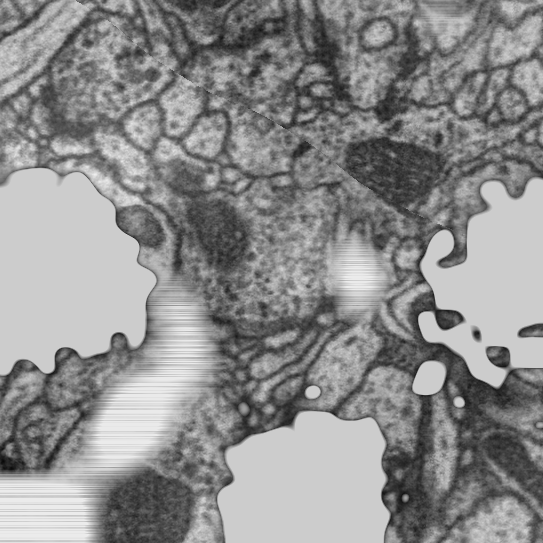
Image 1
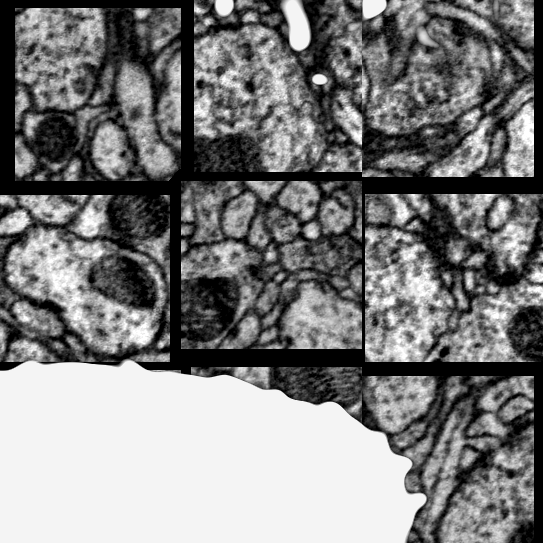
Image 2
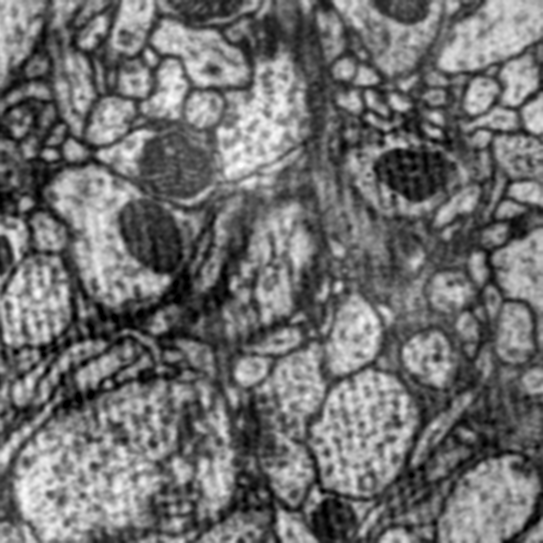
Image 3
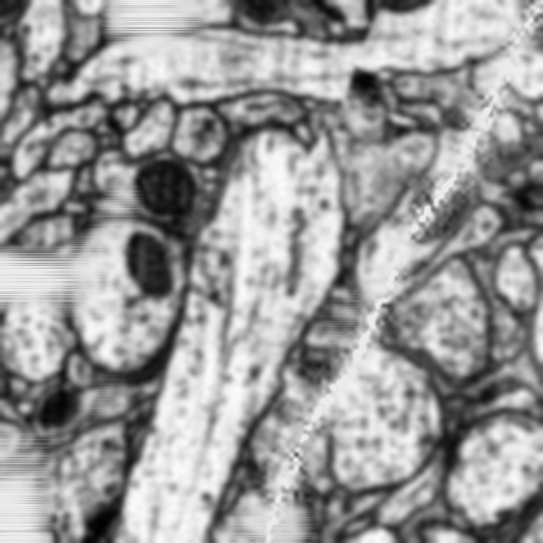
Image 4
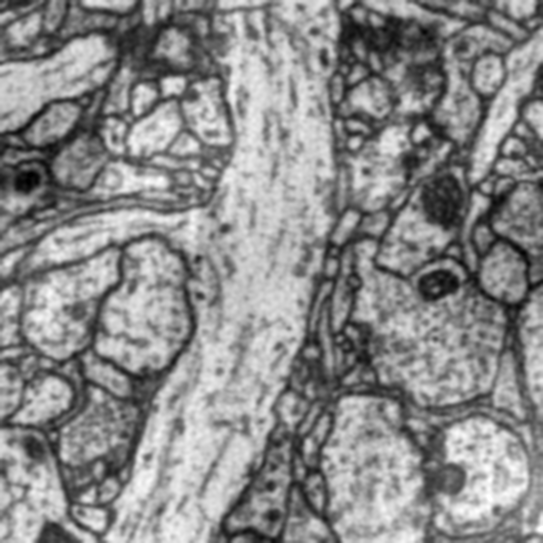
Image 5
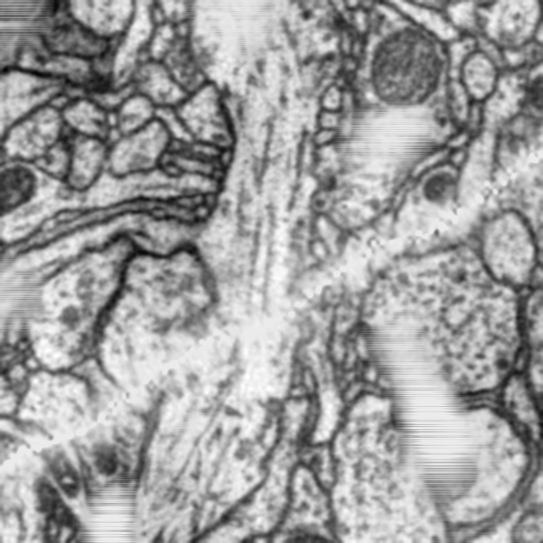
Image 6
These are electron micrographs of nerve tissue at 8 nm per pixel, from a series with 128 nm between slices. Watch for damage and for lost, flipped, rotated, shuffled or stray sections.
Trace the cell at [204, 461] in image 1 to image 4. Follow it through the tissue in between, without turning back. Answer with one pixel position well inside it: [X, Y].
[75, 491]

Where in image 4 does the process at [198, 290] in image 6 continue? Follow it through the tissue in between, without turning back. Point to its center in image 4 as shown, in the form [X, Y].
[126, 285]

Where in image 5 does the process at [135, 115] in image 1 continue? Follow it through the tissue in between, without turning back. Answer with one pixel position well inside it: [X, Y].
[53, 125]

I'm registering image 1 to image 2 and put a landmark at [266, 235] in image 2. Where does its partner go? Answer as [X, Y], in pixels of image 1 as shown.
[487, 119]

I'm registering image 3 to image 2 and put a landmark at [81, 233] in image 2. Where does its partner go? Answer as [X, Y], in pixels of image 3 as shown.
[115, 170]

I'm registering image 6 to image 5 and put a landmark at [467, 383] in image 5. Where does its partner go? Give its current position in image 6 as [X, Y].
[476, 377]

